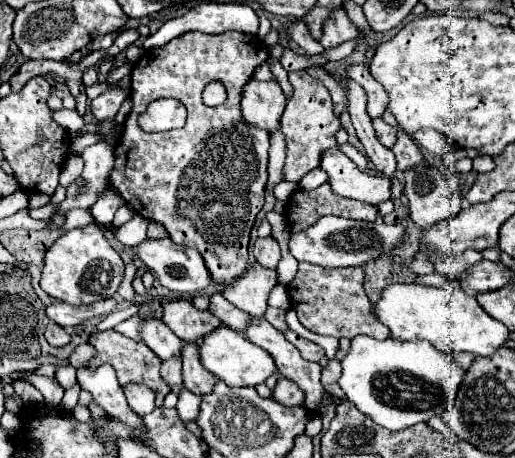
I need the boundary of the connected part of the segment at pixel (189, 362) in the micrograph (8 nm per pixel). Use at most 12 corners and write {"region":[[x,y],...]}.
{"region":[[184,343],[182,381],[206,395],[216,377],[202,367],[196,343]]}

